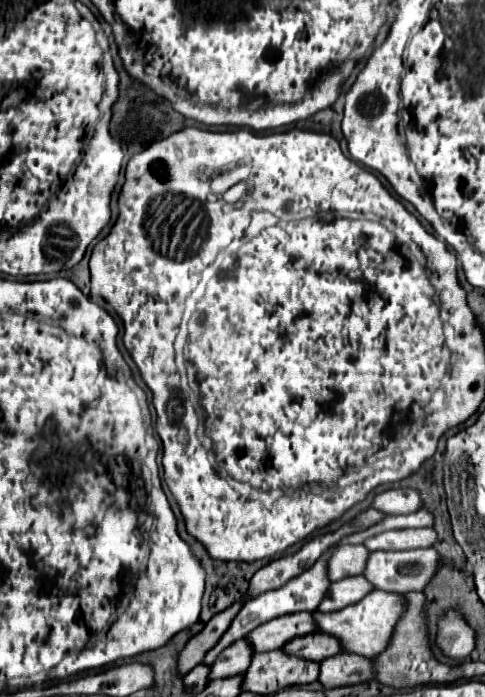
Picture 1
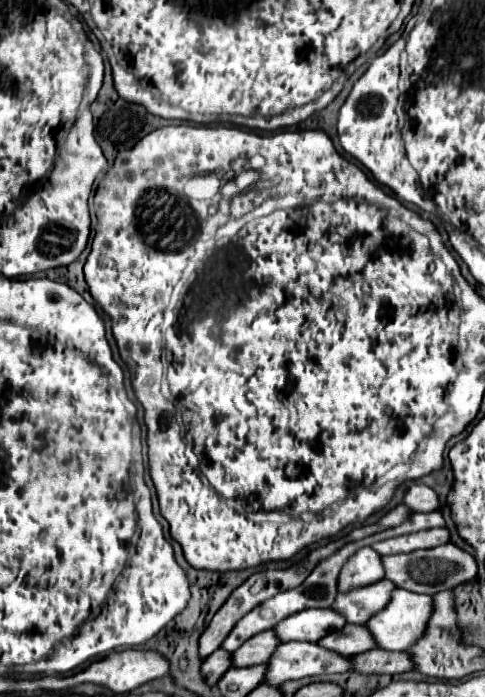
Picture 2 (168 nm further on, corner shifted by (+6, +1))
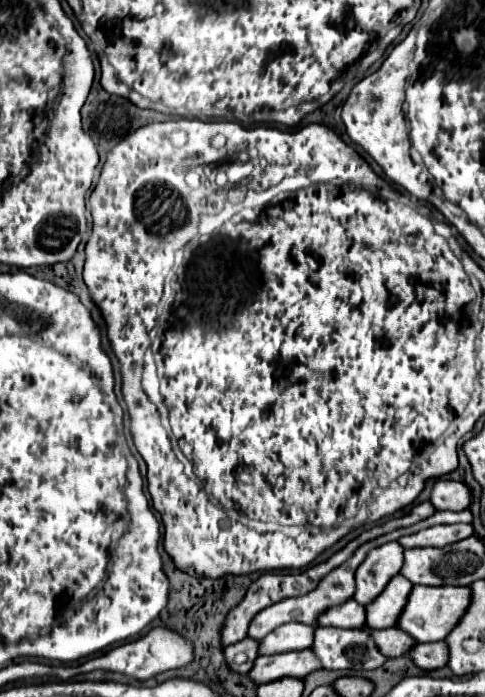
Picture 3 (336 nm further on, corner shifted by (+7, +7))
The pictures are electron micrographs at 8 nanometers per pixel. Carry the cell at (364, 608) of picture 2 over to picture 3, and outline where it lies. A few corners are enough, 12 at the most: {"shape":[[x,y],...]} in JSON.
{"shape":[[393,577],[385,593],[367,605],[367,625],[397,627],[413,583]]}

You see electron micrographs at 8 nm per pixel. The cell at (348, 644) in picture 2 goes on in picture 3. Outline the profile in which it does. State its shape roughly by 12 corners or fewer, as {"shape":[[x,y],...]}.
{"shape":[[397,627],[371,629],[385,657],[403,657],[417,645]]}

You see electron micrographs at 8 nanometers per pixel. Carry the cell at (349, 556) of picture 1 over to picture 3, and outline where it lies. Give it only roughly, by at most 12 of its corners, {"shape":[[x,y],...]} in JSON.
{"shape":[[385,543],[357,569],[357,603],[381,595],[401,571],[399,543]]}

